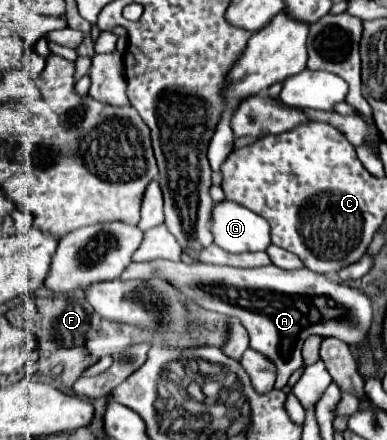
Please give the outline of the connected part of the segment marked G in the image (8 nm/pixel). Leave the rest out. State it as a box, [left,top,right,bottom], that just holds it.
[210,200,270,252]

